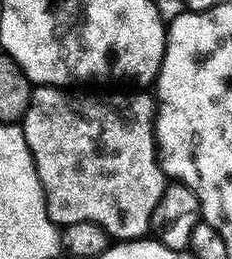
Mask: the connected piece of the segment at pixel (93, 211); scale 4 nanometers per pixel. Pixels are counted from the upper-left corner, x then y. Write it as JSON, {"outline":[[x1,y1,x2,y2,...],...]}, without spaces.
{"outline":[[38,86,33,89,33,92,30,96,30,101,27,104,27,110,20,119,20,127,24,138,28,142,28,150,32,154,34,159,34,165,36,166,36,174,40,178,40,186,42,187,42,193,46,196,46,209,50,215,51,220,59,226,65,226,67,224,75,224,76,222,88,222,89,224,94,224,98,228,102,228,106,231,107,237,113,238,115,241,121,242,124,240,141,240,143,237,150,232,150,223,152,222,152,216,156,210,156,204,160,202,160,198,166,190,166,185,168,183,168,177,166,171,162,169,162,161,158,159,158,142,154,138,154,117,156,115,156,100,153,95,150,96,146,93,146,90,138,90,142,92,110,92,107,96,77,96,77,91,67,90,66,88,52,88,49,86]]}

